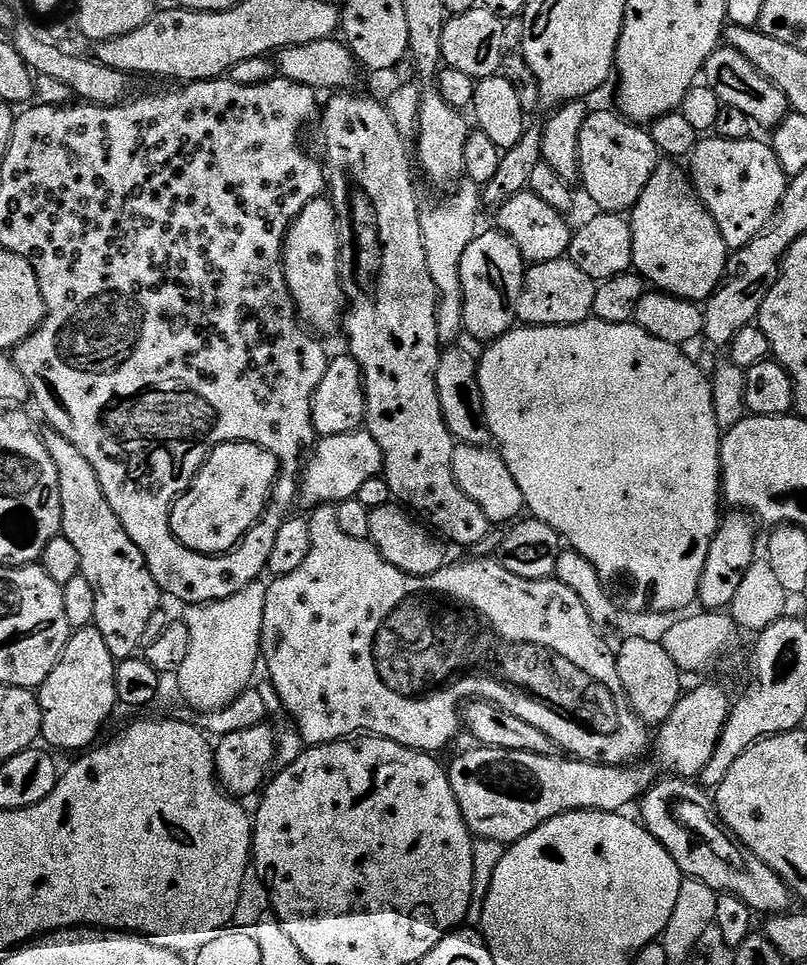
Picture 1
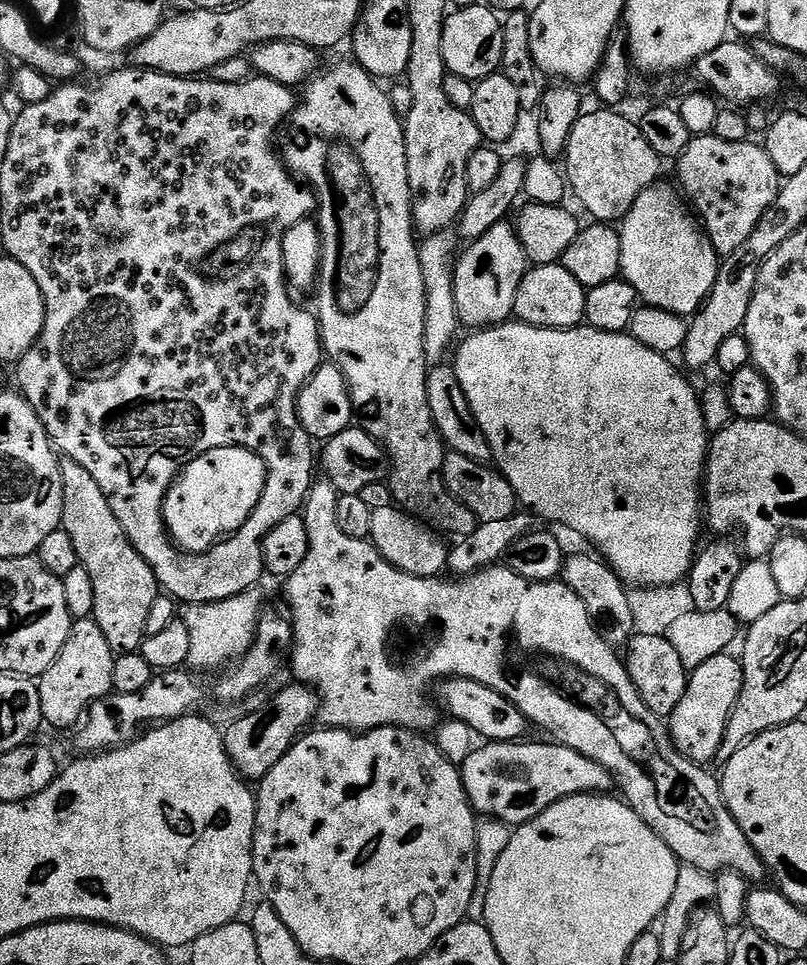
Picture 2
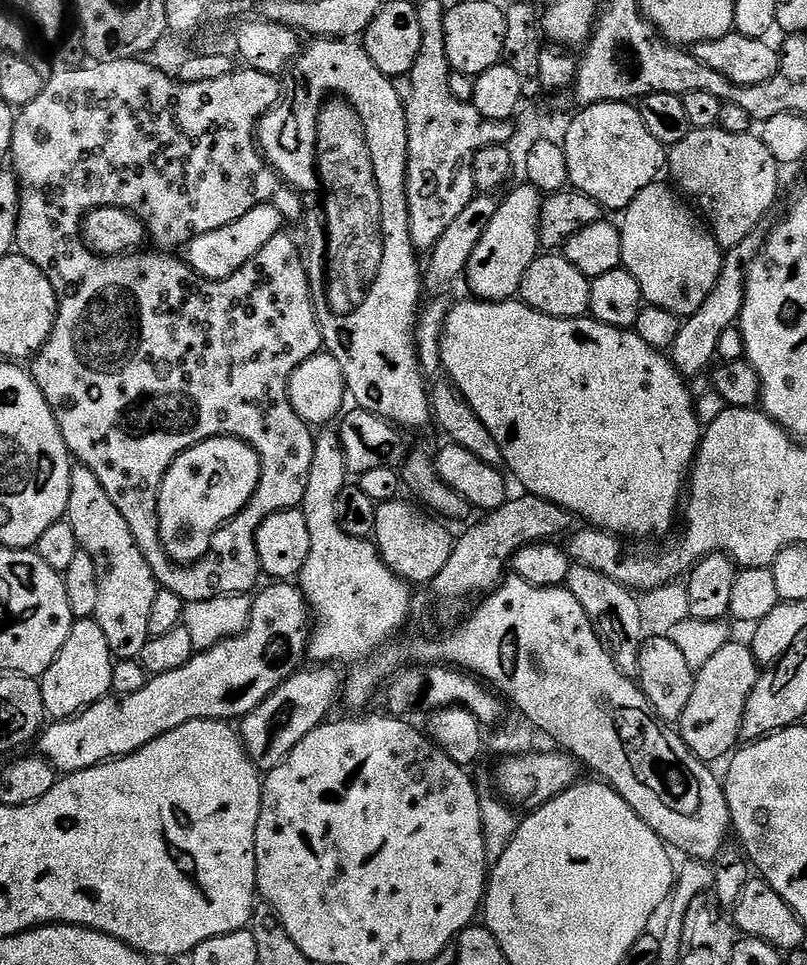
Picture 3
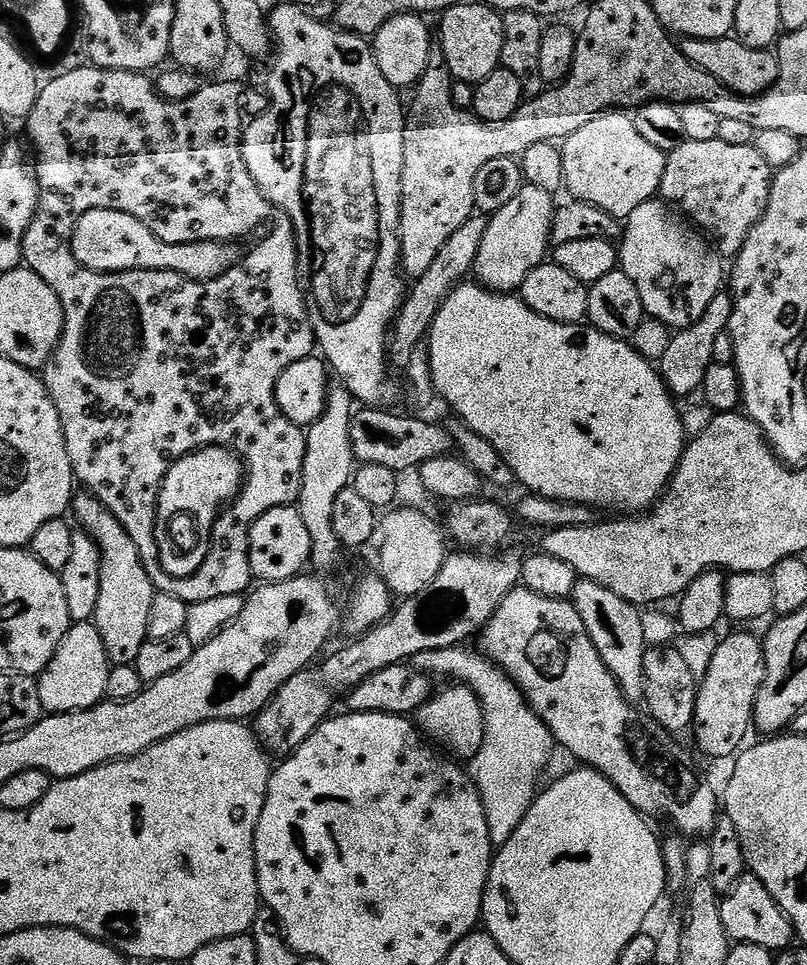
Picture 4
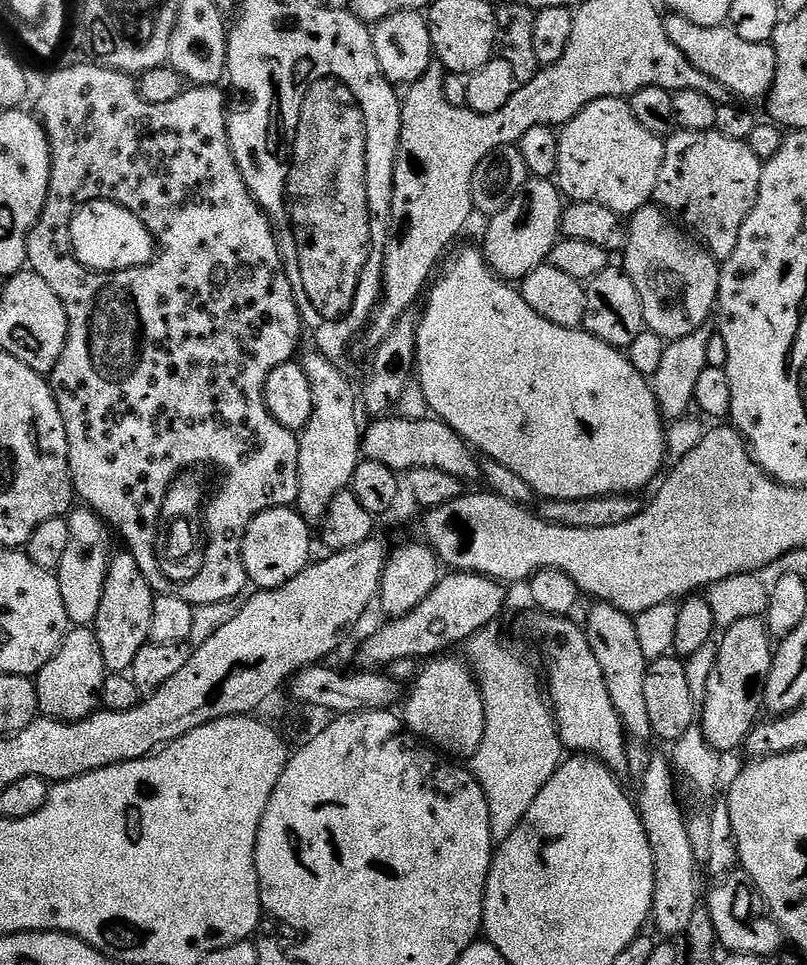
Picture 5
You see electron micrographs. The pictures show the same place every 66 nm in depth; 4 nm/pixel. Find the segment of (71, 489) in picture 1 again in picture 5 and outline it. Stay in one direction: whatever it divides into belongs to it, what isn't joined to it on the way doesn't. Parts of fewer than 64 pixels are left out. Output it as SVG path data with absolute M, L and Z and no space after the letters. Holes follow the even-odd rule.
M127 550L117 551L112 558L102 606L98 606L94 625L98 646L102 646L102 662L109 673L131 673L138 650L142 650L142 646L149 644L152 639L150 626L154 618L155 601L150 582L146 582L146 578L142 578L142 570L138 570L138 562L134 562Z

